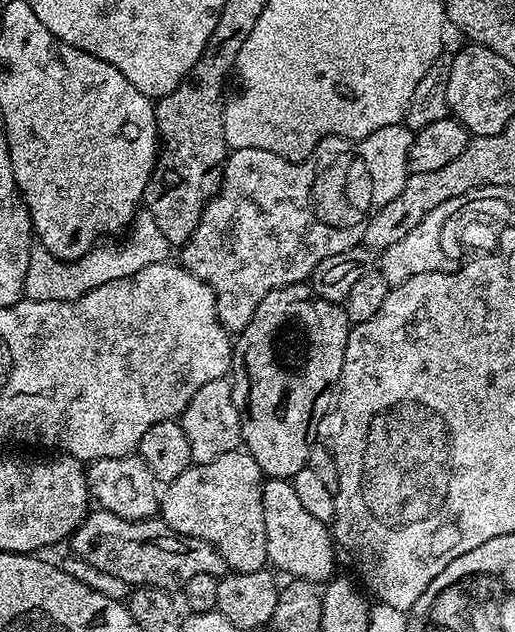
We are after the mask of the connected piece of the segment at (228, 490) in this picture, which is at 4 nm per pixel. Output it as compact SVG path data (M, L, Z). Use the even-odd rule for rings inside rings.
M243 448L218 455L210 463L189 465L178 479L163 486L159 516L174 531L210 543L226 559L229 570L249 573L269 564L266 515L262 511L264 473Z

